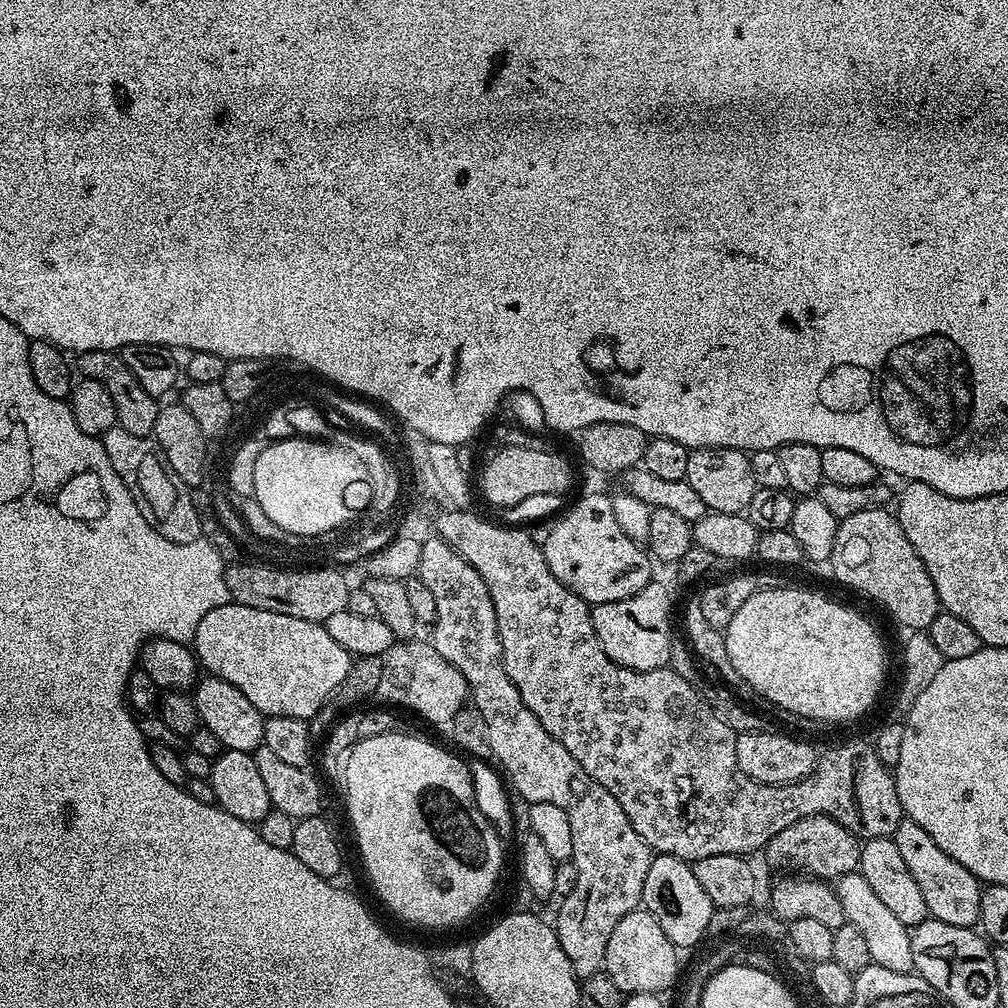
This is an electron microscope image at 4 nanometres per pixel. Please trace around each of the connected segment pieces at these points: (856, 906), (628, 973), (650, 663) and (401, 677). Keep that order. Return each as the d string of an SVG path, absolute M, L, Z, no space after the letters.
M859 871L840 877L834 884L838 898L842 902L844 920L858 926L866 937L866 946L870 946L872 963L882 965L886 970L912 972L914 969L914 950L910 950L912 934L909 928L874 895L874 889L860 876Z
M637 910L626 914L626 918L622 918L618 926L614 926L614 931L610 933L610 943L606 946L602 970L610 978L610 982L614 982L614 986L618 986L618 990L625 994L664 994L672 983L677 983L682 972L682 963L676 955L678 949L670 942L670 938L666 938L666 930L662 930L658 918L654 918L646 910Z
M649 582L638 594L592 608L594 634L602 650L618 666L635 672L658 670L672 659L672 596L664 584Z
M416 638L407 641L397 641L386 650L388 656L384 658L384 676L382 676L382 696L408 702L416 706L418 710L424 710L428 718L432 718L436 724L444 724L448 720L448 726L454 728L454 736L462 740L463 749L478 756L485 755L487 739L484 735L484 724L480 720L472 720L472 732L464 732L460 736L460 716L464 712L477 714L476 708L471 704L471 692L468 683L462 674L447 662L431 641Z

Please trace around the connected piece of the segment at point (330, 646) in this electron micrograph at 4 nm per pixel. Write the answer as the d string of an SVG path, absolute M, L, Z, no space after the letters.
M235 602L210 610L198 622L194 651L207 675L238 686L265 718L285 716L306 721L333 699L354 661L326 634L323 623L254 610L254 606Z

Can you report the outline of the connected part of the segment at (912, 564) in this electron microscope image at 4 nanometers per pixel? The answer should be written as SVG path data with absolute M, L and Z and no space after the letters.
M884 508L862 510L839 521L830 567L838 583L881 604L898 623L905 624L905 629L927 630L942 611L934 582L930 582L926 566L922 566L918 550L910 546L900 521Z

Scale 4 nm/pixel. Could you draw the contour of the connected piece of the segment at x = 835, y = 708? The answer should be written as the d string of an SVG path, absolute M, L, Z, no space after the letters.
M787 586L782 589L762 589L748 598L739 607L734 618L730 619L730 624L723 631L726 642L726 654L734 666L734 670L740 676L741 681L749 684L758 695L764 700L769 700L772 706L782 710L790 710L796 716L806 718L818 718L824 722L834 722L838 726L844 726L847 720L856 720L863 712L868 712L872 708L872 703L876 700L876 695L880 692L880 687L884 684L884 644L880 641L880 636L876 633L876 628L864 616L859 616L852 608L847 608L844 604L839 604L836 600L831 600L828 596L823 596L820 592L811 592L808 588L793 588Z

